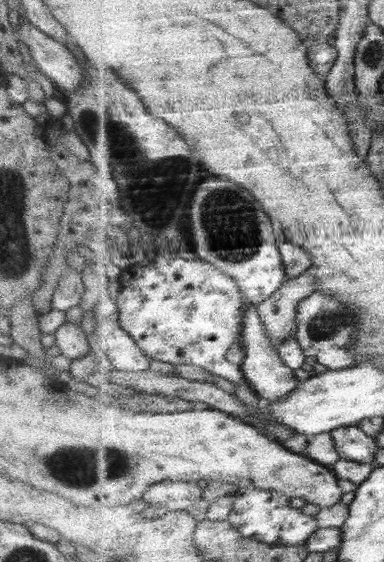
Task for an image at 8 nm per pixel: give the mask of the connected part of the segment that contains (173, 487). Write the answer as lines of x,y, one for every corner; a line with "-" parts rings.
171,479
151,485
144,494
142,505
164,506
168,511
190,511
203,500
203,490
196,481
173,482

